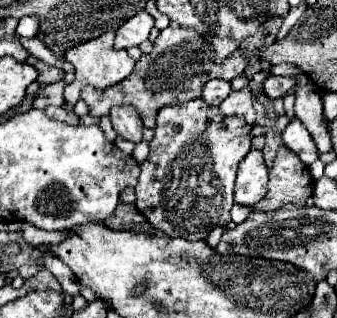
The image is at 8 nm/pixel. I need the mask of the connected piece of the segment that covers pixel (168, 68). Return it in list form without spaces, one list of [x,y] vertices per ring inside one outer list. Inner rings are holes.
[[[170,24],[166,30],[160,32],[160,36],[154,42],[154,50],[150,54],[142,54],[142,58],[136,62],[136,68],[132,76],[128,76],[124,82],[98,90],[92,86],[86,86],[82,90],[82,100],[88,104],[90,116],[108,116],[114,106],[134,106],[144,122],[146,128],[154,128],[154,118],[156,112],[168,104],[176,102],[188,102],[200,96],[202,86],[208,80],[222,78],[222,80],[232,80],[240,76],[246,68],[246,52],[238,50],[230,58],[224,60],[222,66],[212,62],[212,52],[206,46],[204,38],[196,34],[192,28],[182,28],[178,24]]]

